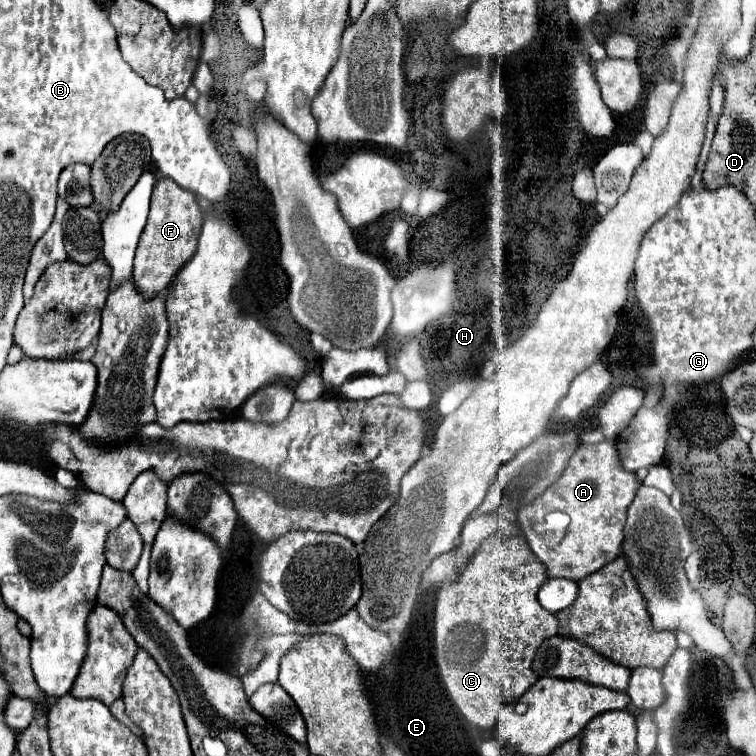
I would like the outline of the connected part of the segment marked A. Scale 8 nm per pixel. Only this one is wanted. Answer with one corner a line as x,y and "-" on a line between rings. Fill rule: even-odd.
604,439
594,445
580,445
562,475
532,503
522,505
516,511
518,527
532,553
546,567
548,577
580,581
616,559
622,551
626,509
634,501
638,487
640,481
636,475
630,475
630,471
622,467
614,441
-
552,511
562,511
570,517
560,539
548,539
534,529
534,523
542,523

